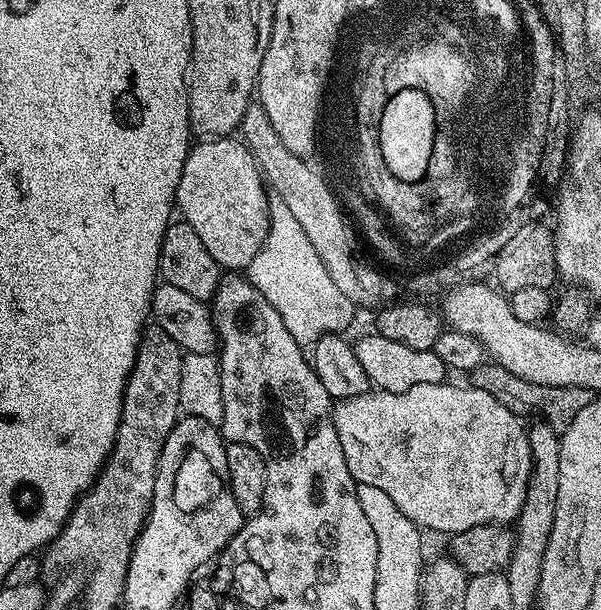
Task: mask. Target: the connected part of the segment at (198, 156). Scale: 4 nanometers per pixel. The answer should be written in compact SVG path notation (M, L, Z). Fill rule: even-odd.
M210 137L198 142L191 146L180 173L177 210L196 229L219 268L245 269L260 253L270 228L270 195L262 168L250 148L237 138Z

